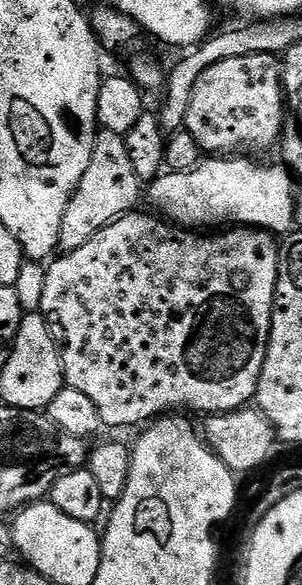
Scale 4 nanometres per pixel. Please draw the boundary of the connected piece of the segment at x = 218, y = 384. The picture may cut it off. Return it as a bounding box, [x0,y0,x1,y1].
[39,212,281,427]

